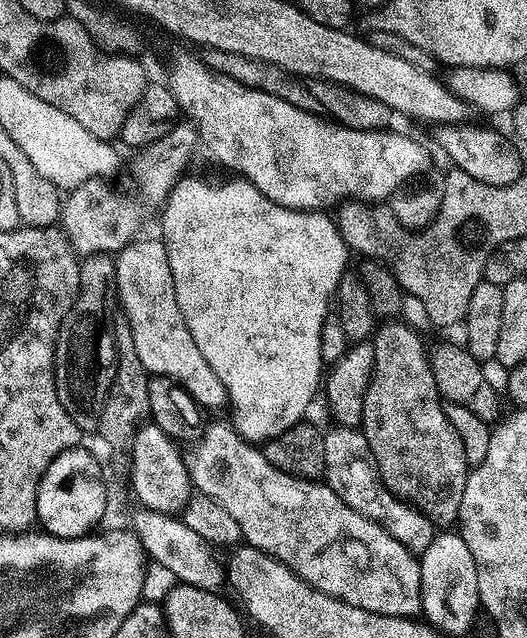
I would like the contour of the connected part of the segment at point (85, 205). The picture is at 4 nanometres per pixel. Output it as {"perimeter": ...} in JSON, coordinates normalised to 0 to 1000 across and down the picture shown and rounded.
{"perimeter":[[[334,193],[321,212],[306,212],[298,224],[283,224],[262,235],[249,252],[249,290],[256,303],[231,303],[216,296],[209,282],[178,277],[156,284],[125,304],[116,335],[116,357],[135,378],[135,386],[150,400],[176,397],[224,398],[249,378],[266,370],[264,357],[285,328],[300,329],[317,317],[317,307],[357,270],[355,257],[380,232],[378,204],[368,194]]]}

